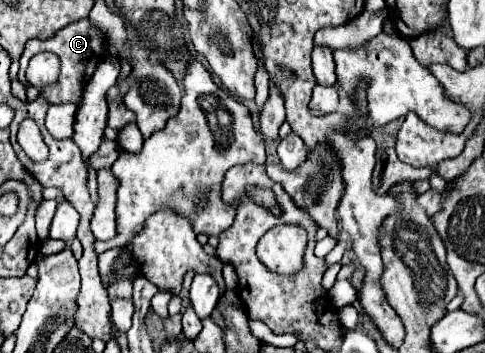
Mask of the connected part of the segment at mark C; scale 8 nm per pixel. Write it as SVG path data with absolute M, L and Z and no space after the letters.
M86 17L86 19L80 19L78 23L68 23L66 27L62 27L60 31L56 31L56 35L52 39L30 39L30 43L26 43L24 47L24 53L20 57L20 71L18 71L18 81L28 89L30 83L26 79L26 67L28 67L28 61L40 53L40 51L52 51L60 57L62 61L62 71L60 71L60 79L58 83L54 83L52 87L46 87L44 89L44 97L50 101L50 103L74 103L74 105L80 105L82 103L82 93L84 93L84 83L88 83L90 75L94 75L98 63L102 63L102 59L108 57L106 53L106 39L102 39L102 33L100 29Z

